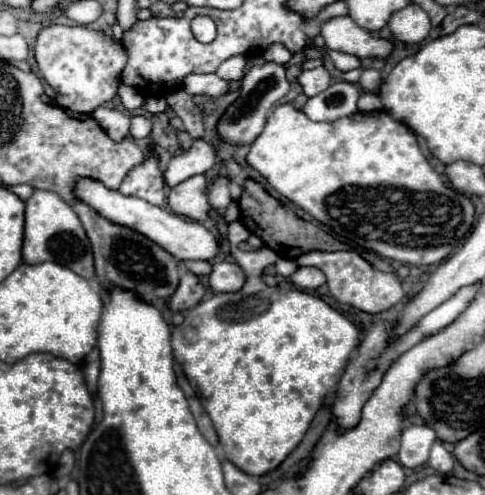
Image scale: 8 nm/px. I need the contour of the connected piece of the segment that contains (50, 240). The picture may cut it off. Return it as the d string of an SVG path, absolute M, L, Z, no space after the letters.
M35 189L33 195L25 201L25 235L23 235L23 263L35 265L45 261L55 261L69 267L77 275L91 279L93 277L93 253L91 243L85 235L85 229L71 209L57 193Z

